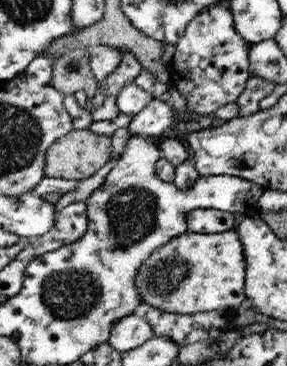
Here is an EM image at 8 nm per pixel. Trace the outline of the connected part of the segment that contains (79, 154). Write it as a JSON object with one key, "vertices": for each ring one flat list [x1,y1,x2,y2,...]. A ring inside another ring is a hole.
{"vertices":[[89,129,72,130,57,140,46,152,46,177,79,182,94,176,111,160,113,140,111,136,98,135]]}

